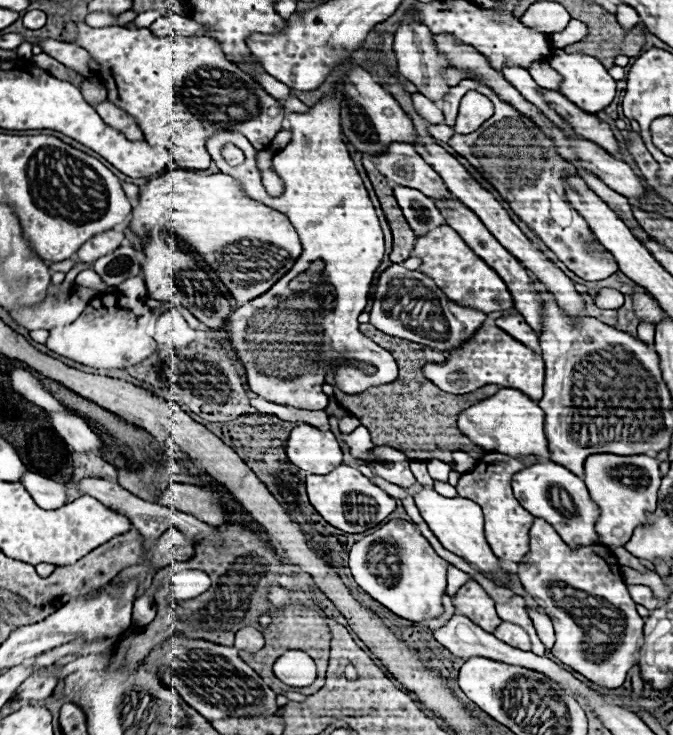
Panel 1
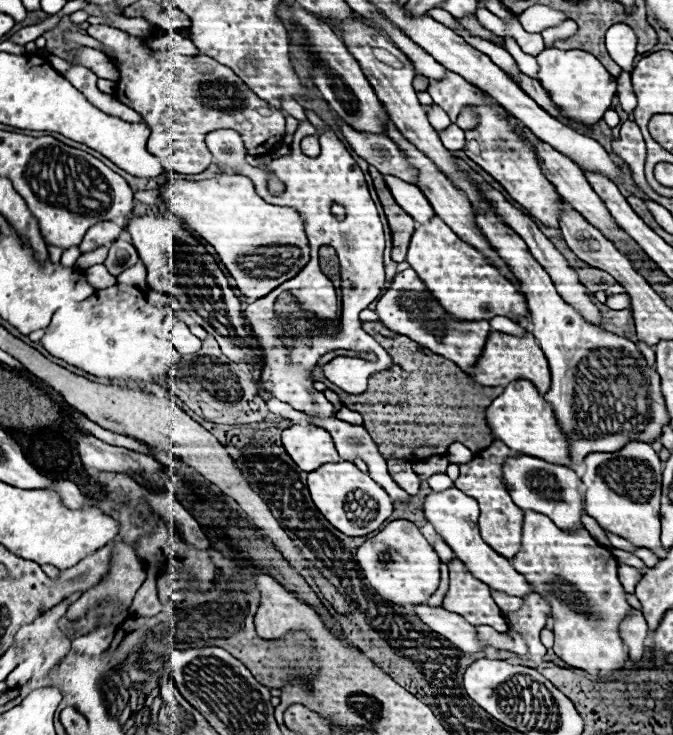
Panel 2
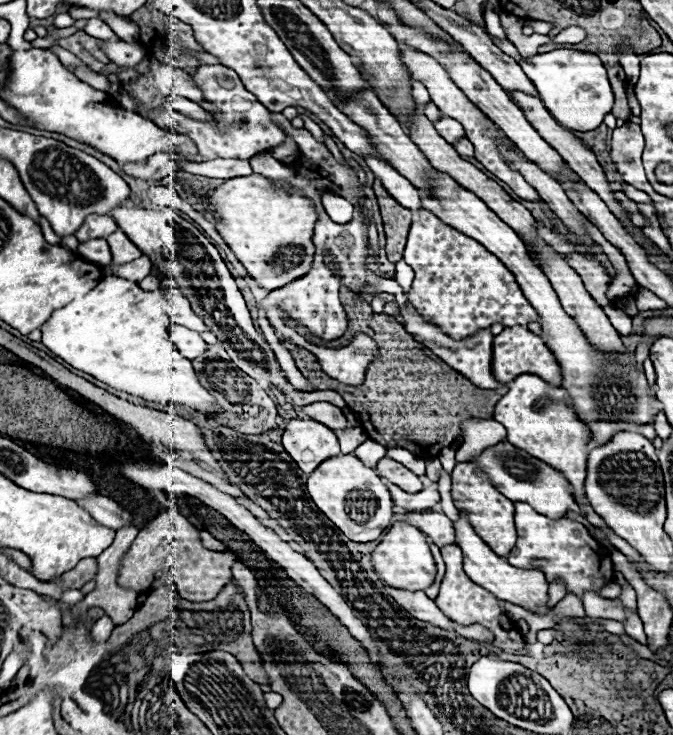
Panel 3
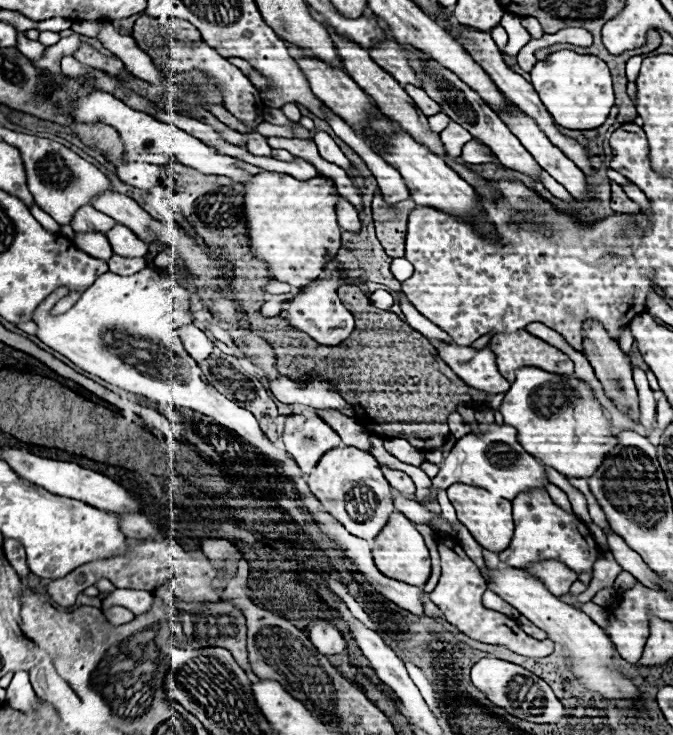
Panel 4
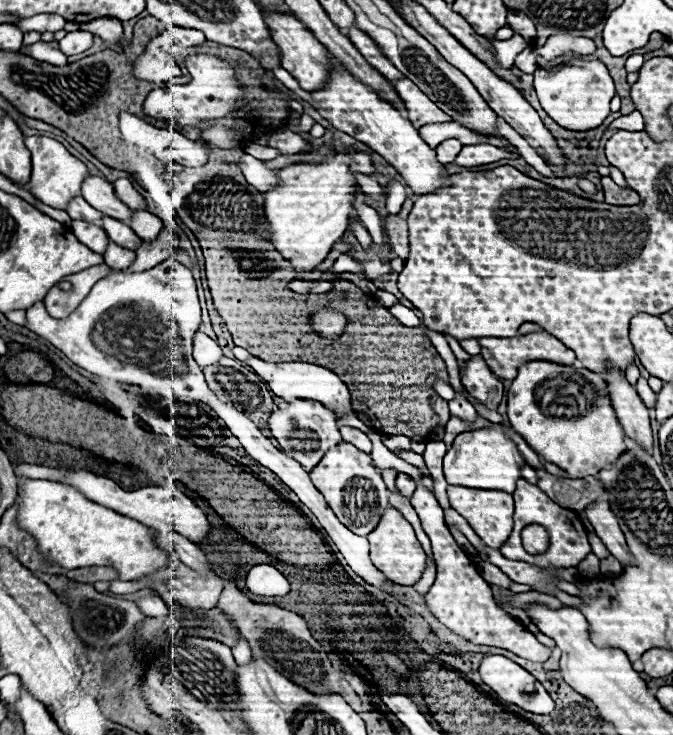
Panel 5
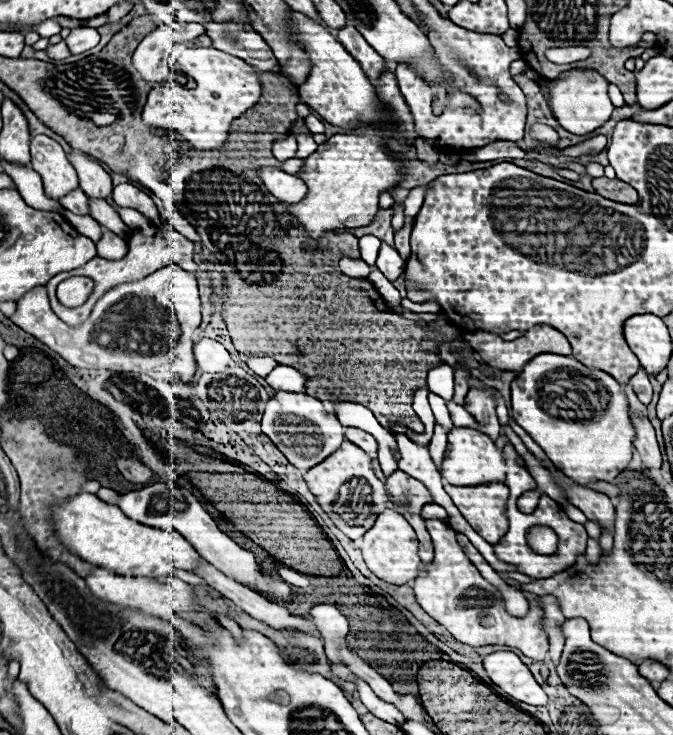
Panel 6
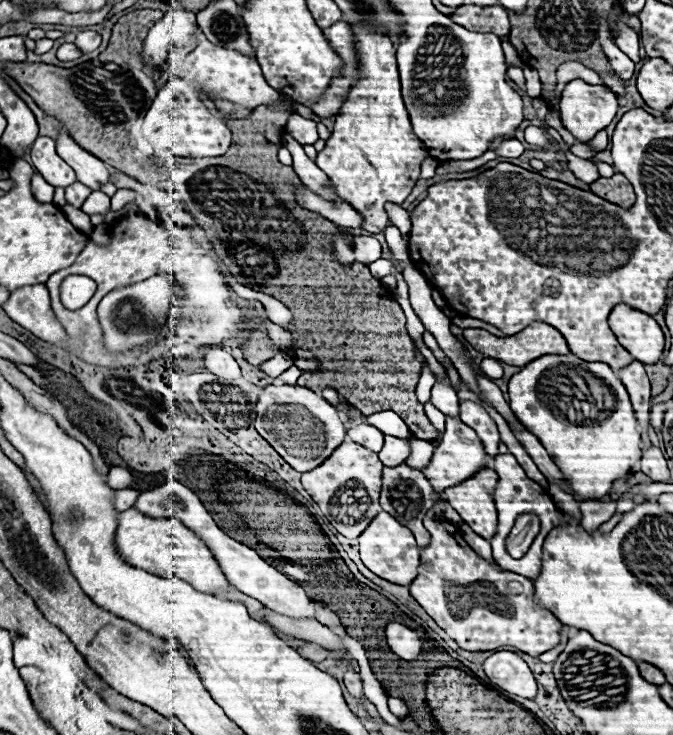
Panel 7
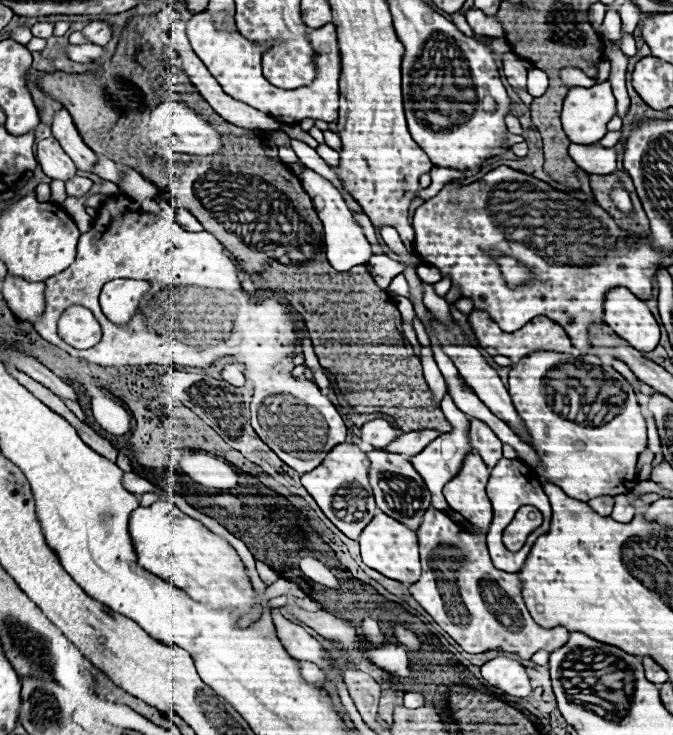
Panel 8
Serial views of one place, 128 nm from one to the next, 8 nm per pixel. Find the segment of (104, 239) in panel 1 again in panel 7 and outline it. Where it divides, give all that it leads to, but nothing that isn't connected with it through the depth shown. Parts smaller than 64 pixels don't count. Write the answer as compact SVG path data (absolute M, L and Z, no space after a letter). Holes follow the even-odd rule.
M76 182L76 184L70 184L70 186L66 188L64 198L66 198L66 202L68 202L70 206L80 208L80 204L84 204L84 200L88 198L88 194L90 194L90 192L92 192L92 190L90 190L88 186L84 186L84 184Z

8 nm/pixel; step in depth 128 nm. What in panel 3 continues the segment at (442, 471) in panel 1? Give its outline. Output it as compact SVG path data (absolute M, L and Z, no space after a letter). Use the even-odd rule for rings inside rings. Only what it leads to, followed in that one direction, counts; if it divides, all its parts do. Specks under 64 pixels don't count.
M394 448L394 450L388 450L386 452L386 456L390 456L390 458L396 460L396 462L400 462L400 464L404 464L406 468L410 468L414 474L424 474L424 462L417 458L408 450L404 450L404 448Z

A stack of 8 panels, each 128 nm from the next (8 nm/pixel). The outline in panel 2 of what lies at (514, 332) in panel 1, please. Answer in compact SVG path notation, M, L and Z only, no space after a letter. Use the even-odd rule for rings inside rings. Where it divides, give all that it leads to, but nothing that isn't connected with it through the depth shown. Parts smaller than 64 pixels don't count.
M496 316L496 318L492 318L492 320L490 320L490 326L492 326L492 330L506 332L506 334L512 334L512 336L524 336L524 334L526 334L526 330L524 330L518 322L514 322L514 320L506 318L506 316Z

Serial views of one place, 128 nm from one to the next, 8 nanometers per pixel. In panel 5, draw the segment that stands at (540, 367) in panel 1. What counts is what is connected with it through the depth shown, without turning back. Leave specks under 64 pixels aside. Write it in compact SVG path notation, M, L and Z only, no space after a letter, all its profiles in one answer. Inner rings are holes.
M548 332L522 334L522 336L516 336L516 338L480 338L480 346L482 346L482 356L484 356L486 364L490 366L490 370L498 378L504 378L504 380L514 380L520 364L526 364L526 362L548 360L548 362L554 362L554 364L572 366L574 360L576 360L574 352L570 348L566 348L560 340L556 340Z

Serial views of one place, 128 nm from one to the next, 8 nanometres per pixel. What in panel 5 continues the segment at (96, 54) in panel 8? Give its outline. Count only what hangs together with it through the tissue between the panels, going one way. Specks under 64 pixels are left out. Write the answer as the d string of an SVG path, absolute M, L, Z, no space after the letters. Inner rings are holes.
M36 42L36 44L26 46L26 48L28 48L28 52L30 52L32 58L38 58L42 62L52 62L56 66L68 64L66 56L60 52L60 48L58 48L56 42Z

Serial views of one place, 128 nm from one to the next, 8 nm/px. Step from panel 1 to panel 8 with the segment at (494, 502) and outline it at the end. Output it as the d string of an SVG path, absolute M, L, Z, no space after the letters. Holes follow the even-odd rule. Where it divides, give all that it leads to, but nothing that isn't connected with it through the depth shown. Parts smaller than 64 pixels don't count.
M478 454L466 456L462 470L444 486L446 502L452 510L460 512L468 522L488 532L492 524L492 504L486 496L490 470Z

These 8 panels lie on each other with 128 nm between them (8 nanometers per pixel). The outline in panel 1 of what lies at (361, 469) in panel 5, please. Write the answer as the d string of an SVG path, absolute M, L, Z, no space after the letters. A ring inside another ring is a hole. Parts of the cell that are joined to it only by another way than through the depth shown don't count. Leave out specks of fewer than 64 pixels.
M340 464L336 470L332 470L330 474L324 474L324 476L318 476L318 474L306 476L306 490L308 490L310 502L318 510L318 514L328 524L332 524L334 528L340 528L340 530L350 532L350 534L364 532L364 530L380 524L396 508L396 500L394 498L390 498L384 490L380 490L376 484L372 484L360 470L356 470L352 466L346 466L346 464ZM352 492L364 492L364 496L372 496L372 500L376 500L376 512L372 512L372 520L368 520L368 524L352 524L352 522L348 522L346 512L344 512L344 500L348 500L348 496Z

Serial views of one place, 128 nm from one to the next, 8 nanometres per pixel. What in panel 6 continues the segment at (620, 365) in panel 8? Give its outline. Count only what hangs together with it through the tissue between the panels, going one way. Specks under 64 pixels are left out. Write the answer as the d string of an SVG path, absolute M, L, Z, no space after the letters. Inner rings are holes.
M640 370L638 374L634 374L630 378L630 386L634 388L636 396L640 398L642 404L650 404L652 399L652 385L650 380L648 380L648 374L644 370Z

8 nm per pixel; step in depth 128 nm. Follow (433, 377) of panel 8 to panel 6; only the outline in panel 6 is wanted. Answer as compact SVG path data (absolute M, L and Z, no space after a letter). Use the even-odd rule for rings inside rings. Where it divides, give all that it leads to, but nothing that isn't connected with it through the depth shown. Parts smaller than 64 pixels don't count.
M436 426L428 450L430 450L430 456L432 456L432 460L434 460L434 464L436 464L438 470L440 470L440 466L442 466L442 460L444 460L444 454L446 454L446 446L448 446L448 442L446 442L446 432L444 432L442 426Z

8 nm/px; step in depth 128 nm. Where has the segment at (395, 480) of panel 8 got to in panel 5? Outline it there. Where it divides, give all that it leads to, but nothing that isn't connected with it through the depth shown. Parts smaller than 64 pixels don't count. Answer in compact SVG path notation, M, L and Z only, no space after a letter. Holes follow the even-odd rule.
M398 474L396 486L398 486L398 490L402 492L402 496L406 496L406 498L410 498L410 496L414 494L414 490L416 490L414 480L412 480L410 476L406 476L406 474ZM428 558L428 566L426 566L426 570L424 570L422 578L418 580L418 584L414 586L414 588L416 588L416 592L426 594L426 592L428 592L428 588L434 584L434 576L436 576L436 564L434 564L434 560L430 560L430 558Z

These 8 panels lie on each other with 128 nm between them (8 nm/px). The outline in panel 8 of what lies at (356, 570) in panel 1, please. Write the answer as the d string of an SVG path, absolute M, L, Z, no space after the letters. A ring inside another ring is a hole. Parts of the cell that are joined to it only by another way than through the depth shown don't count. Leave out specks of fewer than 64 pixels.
M384 512L376 514L372 522L364 528L364 532L358 538L360 542L360 554L366 566L380 572L382 576L402 582L402 584L414 584L420 578L420 560L418 560L418 540L416 532L406 528L404 524L392 520Z

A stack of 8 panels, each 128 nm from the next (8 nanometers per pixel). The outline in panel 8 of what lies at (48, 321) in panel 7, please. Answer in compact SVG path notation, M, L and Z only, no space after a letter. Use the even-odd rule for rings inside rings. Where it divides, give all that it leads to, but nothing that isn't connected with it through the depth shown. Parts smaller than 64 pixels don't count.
M6 276L2 296L8 308L14 312L14 316L18 316L18 320L34 324L36 320L40 320L46 308L44 290L46 290L44 282L26 282L22 278Z

